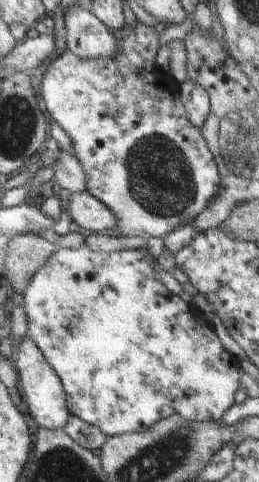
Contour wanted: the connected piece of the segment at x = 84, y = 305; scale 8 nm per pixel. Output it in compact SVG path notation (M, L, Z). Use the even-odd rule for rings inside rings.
M85 243L79 248L61 247L61 250L51 256L47 260L47 264L33 276L23 294L22 303L25 305L25 312L27 312L30 324L28 335L41 348L47 362L53 366L61 378L68 396L69 412L81 420L101 428L103 434L107 434L108 437L131 434L131 432L145 432L153 424L157 424L161 418L175 413L179 413L187 420L209 420L209 418L223 420L223 416L229 412L229 408L233 408L235 394L241 388L239 359L223 348L223 344L221 344L219 336L215 334L215 330L211 328L211 324L192 305L183 300L182 294L173 294L167 290L165 284L161 284L157 280L155 268L153 268L155 260L155 256L148 249L105 253L91 250Z

